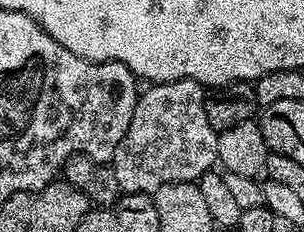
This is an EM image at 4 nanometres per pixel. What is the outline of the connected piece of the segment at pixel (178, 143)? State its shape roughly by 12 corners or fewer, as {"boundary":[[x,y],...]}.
{"boundary":[[203,83],[152,85],[110,160],[121,192],[217,166]]}

